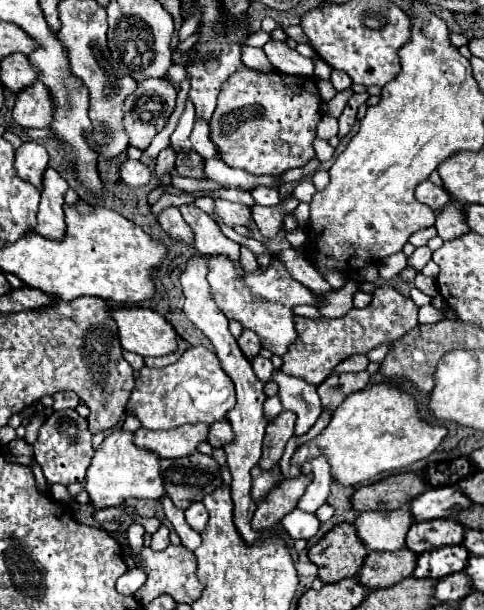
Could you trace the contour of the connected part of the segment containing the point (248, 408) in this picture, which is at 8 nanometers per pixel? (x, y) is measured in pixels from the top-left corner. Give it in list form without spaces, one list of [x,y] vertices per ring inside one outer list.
[[[195,253],[183,273],[181,273],[181,285],[183,285],[183,293],[185,293],[185,315],[209,337],[211,345],[215,347],[215,353],[221,361],[221,369],[233,379],[235,389],[237,389],[237,403],[235,407],[227,413],[227,419],[235,431],[235,441],[231,445],[225,445],[223,451],[227,455],[227,465],[229,471],[233,475],[233,483],[231,483],[231,497],[233,497],[233,519],[235,519],[235,527],[241,535],[241,539],[247,545],[253,545],[261,539],[259,533],[255,533],[251,529],[251,517],[255,511],[255,503],[251,501],[249,489],[251,489],[251,475],[249,471],[257,465],[259,457],[261,457],[261,445],[263,445],[263,437],[265,437],[265,427],[267,421],[263,417],[263,401],[265,401],[265,393],[263,393],[263,381],[259,381],[251,369],[251,363],[247,361],[247,357],[243,357],[243,351],[237,345],[237,339],[231,335],[229,331],[229,319],[225,317],[225,313],[215,305],[213,297],[211,297],[211,285],[207,281],[207,273],[209,273],[209,259],[211,255],[201,255]]]

